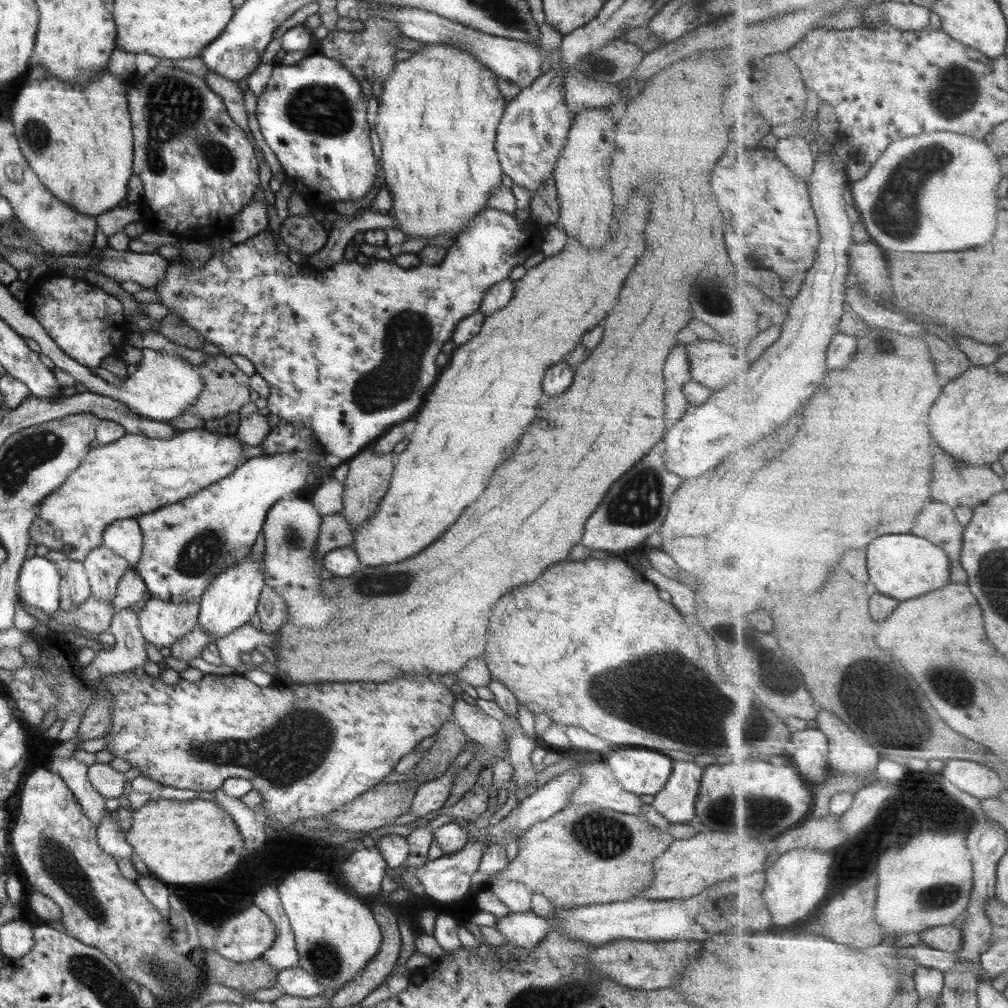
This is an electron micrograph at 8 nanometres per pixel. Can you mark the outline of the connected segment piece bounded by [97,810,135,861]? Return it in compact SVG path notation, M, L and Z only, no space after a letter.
M107 810L107 816L97 827L97 843L104 852L112 854L117 861L122 858L131 859L135 852L134 847L128 844L126 834L120 831L117 821L109 810Z

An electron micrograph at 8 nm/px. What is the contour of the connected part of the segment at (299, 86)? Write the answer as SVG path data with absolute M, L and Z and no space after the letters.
M318 52L314 55L304 57L299 60L295 66L283 66L275 64L275 68L271 74L269 84L260 96L257 96L256 118L260 125L260 131L268 146L276 154L280 164L282 165L283 174L286 180L291 180L298 195L302 195L309 199L322 198L330 200L361 200L368 194L368 191L374 186L374 180L377 177L376 159L370 143L370 124L367 122L367 97L362 88L360 81L356 80L356 76L346 71L344 66L337 60L330 59L327 56L320 55Z

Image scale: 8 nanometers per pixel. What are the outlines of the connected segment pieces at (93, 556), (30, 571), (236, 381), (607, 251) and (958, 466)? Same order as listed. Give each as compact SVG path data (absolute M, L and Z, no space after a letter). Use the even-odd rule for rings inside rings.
M103 545L92 548L86 555L83 565L88 575L91 594L96 599L104 601L116 599L116 587L120 577L128 569L132 569L126 558L114 554L110 548L105 548Z
M34 555L22 563L17 596L20 602L52 616L60 609L60 580L62 576L55 562Z
M210 355L206 361L196 365L198 374L204 380L204 389L200 391L198 399L192 405L193 414L202 420L222 418L230 413L239 412L240 409L250 402L250 376L245 374L226 355Z
M638 192L628 214L615 214L620 226L614 226L608 244L600 250L588 250L578 240L568 236L568 244L556 256L545 257L541 264L527 270L526 275L514 281L515 292L510 303L484 320L480 333L472 340L457 346L448 363L437 376L437 381L426 393L421 409L416 414L414 436L401 453L396 454L394 472L389 488L378 511L364 521L364 526L353 532L352 548L362 565L382 566L400 562L432 544L440 534L456 522L460 512L476 502L486 490L494 468L512 454L518 438L532 422L538 402L544 396L542 378L546 368L560 362L580 344L584 332L592 330L614 306L618 292L624 286L632 266L644 252L644 222L648 212L648 196Z
M936 446L934 467L936 467L936 474L934 474L934 480L932 480L934 500L948 503L955 509L960 506L976 509L994 495L1007 491L1006 481L1002 479L1000 474L996 474L990 465L978 466L961 461L956 456L952 456L950 452L944 452L940 446Z

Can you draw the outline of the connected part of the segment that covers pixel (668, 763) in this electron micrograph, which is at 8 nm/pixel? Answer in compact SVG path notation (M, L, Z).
M620 747L603 757L623 790L636 795L656 795L668 783L673 760L660 751Z

